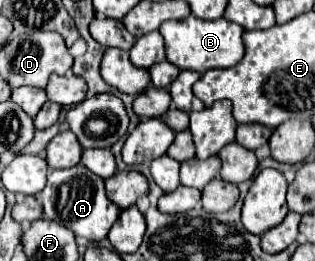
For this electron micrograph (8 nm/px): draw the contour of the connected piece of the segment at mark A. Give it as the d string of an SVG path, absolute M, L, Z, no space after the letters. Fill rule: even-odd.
M75 165L71 169L49 171L45 189L41 193L37 193L35 197L43 205L45 217L69 227L77 237L85 237L93 243L105 239L111 225L119 217L119 209L105 195L103 179L95 173L91 173L83 165Z

